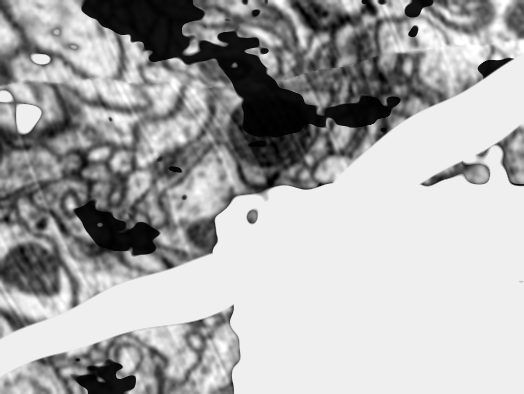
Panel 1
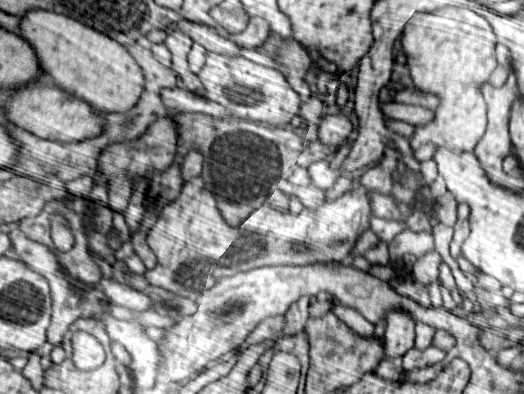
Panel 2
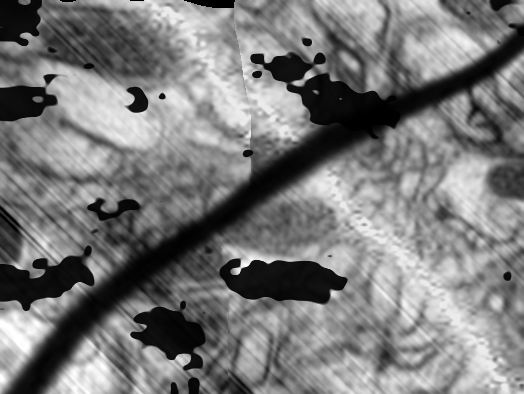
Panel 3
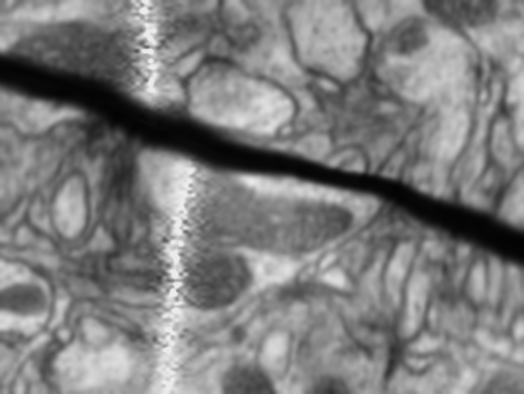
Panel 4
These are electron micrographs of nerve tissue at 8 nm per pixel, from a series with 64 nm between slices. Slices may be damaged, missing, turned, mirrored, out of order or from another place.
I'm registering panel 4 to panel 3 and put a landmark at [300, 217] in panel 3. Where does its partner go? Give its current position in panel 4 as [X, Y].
[319, 217]

